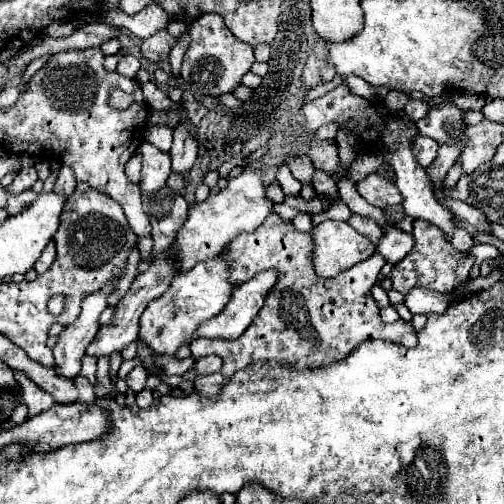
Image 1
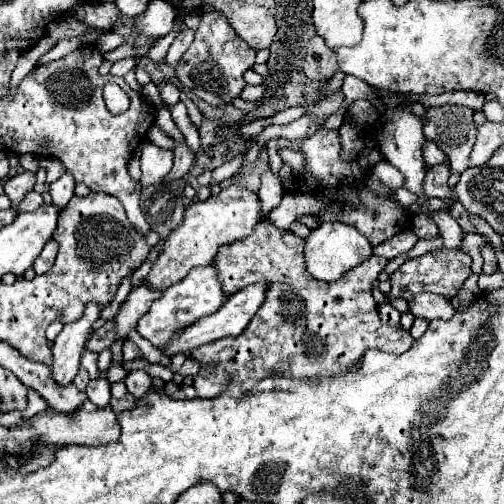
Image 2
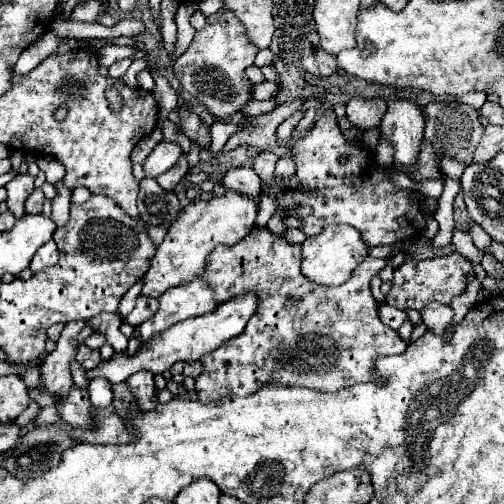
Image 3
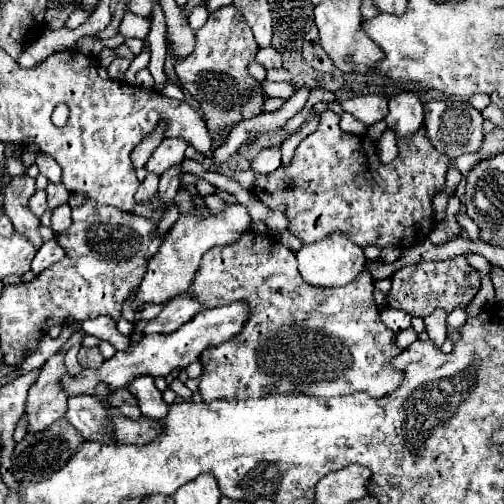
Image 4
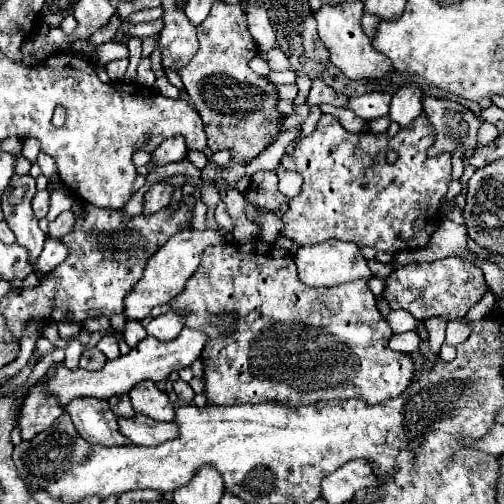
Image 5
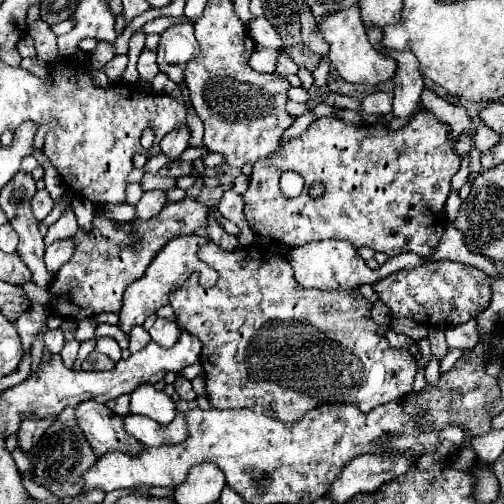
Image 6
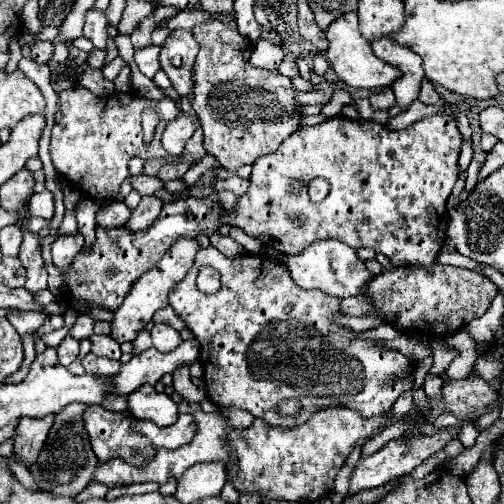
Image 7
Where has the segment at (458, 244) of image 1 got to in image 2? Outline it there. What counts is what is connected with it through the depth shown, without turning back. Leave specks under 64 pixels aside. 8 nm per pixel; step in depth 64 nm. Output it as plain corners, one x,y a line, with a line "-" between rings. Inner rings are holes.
466,234
464,240
462,240
462,250
464,250
466,254
470,254
470,256
476,256
476,254
480,254
478,246
480,246
482,242
484,242
484,238
480,238
478,234

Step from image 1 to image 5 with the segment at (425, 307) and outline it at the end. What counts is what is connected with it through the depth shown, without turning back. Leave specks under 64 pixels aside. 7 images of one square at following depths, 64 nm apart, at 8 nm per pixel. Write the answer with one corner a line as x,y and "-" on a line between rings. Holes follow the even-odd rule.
428,318
426,322
426,330
428,330
428,344
430,350
434,354
440,352
440,346
444,344
444,332
446,332
446,322
442,318

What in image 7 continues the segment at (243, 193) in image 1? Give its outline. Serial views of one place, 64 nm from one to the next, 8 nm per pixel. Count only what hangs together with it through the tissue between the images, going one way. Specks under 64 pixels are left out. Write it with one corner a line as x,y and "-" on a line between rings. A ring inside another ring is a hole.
188,238
176,240
176,244
166,252
166,256
158,262
158,266
152,268
152,270
148,270
142,278
138,278
134,282
134,286
130,288
130,292
124,298
122,306
114,312
114,316
110,320
110,326
112,326
110,338
114,338
118,344
122,344
122,342
134,342
136,340
136,334
146,328
146,324
152,320
154,312
166,308
168,292
174,288
176,282
184,280
186,272
194,264
194,258
196,258
196,252
198,250
200,250
200,246
198,246
196,240
188,240

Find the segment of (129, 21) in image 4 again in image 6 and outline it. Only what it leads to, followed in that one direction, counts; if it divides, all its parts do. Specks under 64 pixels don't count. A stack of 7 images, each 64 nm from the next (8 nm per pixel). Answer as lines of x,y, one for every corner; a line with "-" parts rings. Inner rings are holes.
182,14
180,18
172,18
172,16
160,16
160,18
156,18
156,20
148,22
148,24
144,24
144,30
146,30
146,34
160,34
160,32
168,30
168,28
170,28
170,24
180,22
180,20
186,20
186,16
184,16
184,14

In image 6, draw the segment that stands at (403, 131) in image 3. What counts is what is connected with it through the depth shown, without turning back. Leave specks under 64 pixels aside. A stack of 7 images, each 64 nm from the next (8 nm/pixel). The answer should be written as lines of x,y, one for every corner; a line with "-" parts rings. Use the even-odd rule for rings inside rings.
388,50
386,56
398,62
398,72
394,76
394,116
412,116
416,112
420,92
424,88
416,58
412,52
392,52

